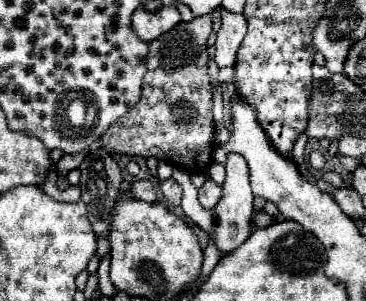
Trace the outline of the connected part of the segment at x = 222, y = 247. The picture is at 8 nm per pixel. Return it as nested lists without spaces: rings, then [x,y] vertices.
[[[228,155],[226,157],[226,179],[228,179],[228,185],[224,185],[224,209],[220,205],[216,205],[212,211],[210,209],[204,209],[201,207],[198,201],[198,190],[192,184],[190,174],[186,173],[182,167],[174,167],[172,178],[182,187],[183,195],[181,200],[181,208],[184,215],[196,223],[198,227],[202,227],[210,241],[218,247],[218,251],[222,255],[228,255],[232,253],[234,249],[238,249],[252,233],[252,215],[254,215],[254,209],[252,209],[252,189],[250,189],[250,179],[248,179],[248,169],[246,167],[240,167],[242,163],[242,157],[238,155]]]

